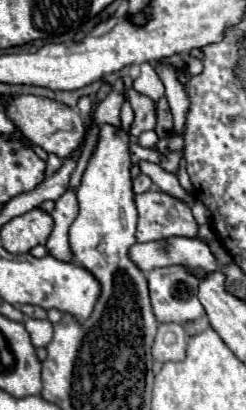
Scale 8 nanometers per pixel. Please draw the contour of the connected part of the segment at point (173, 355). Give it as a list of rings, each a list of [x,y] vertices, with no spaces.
[[[160,324],[152,346],[152,356],[158,362],[178,362],[186,356],[188,332],[180,324]]]

